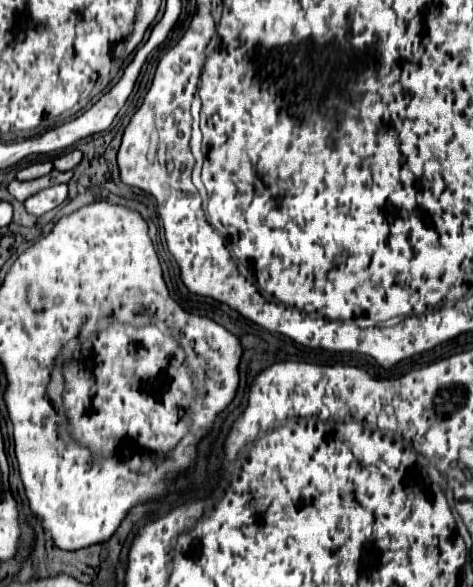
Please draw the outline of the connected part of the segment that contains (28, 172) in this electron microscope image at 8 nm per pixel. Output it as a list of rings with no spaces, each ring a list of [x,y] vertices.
[[[42,161],[42,163],[32,163],[32,165],[28,165],[28,167],[24,167],[24,169],[20,169],[18,173],[16,173],[16,177],[20,179],[20,181],[28,181],[28,179],[36,179],[36,177],[42,177],[42,175],[46,175],[46,173],[50,173],[54,169],[54,165],[52,165],[52,161]]]

